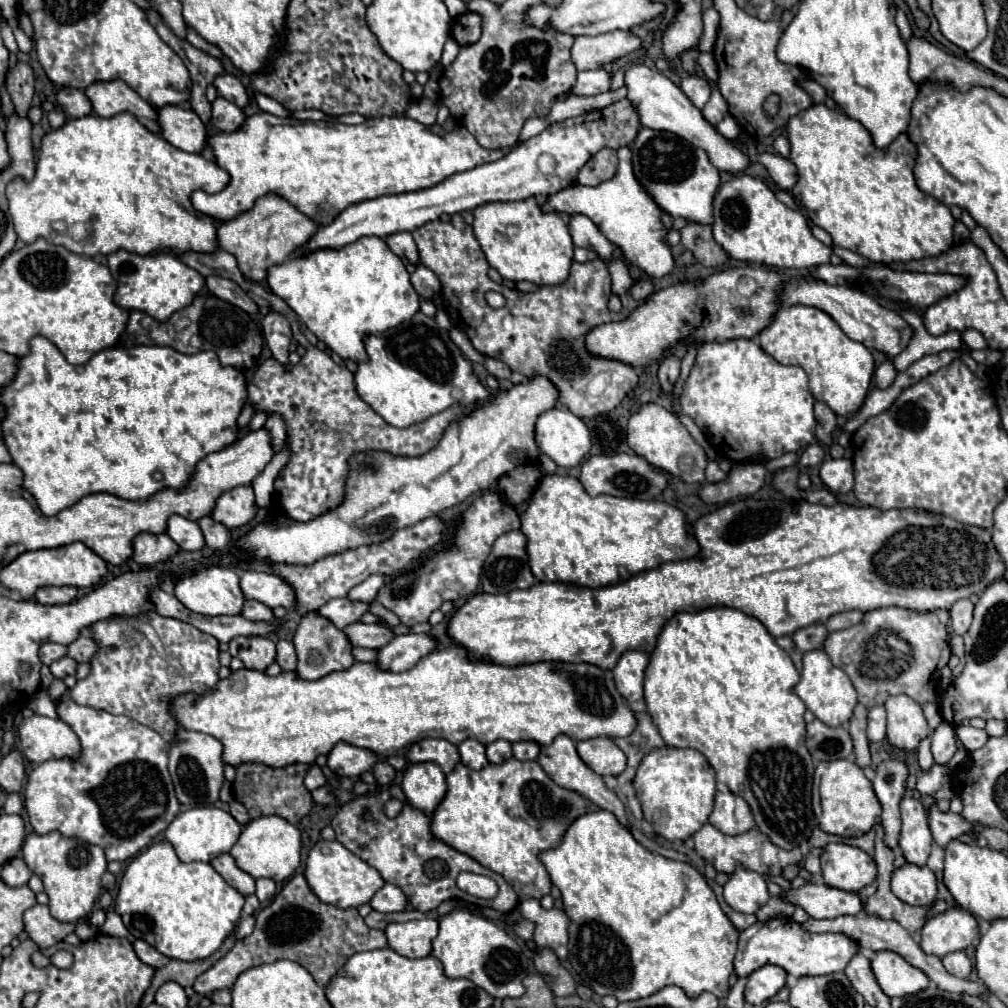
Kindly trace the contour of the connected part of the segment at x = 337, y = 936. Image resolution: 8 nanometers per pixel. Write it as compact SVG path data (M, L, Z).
M295 874L271 900L271 904L255 914L255 930L241 942L235 942L235 946L215 966L211 966L195 980L193 988L199 994L231 990L241 972L283 958L301 964L305 970L309 970L317 986L325 988L329 980L343 968L349 956L353 956L355 952L377 950L385 946L387 936L383 930L369 928L355 908L339 910L331 904L321 902L309 888L305 876Z

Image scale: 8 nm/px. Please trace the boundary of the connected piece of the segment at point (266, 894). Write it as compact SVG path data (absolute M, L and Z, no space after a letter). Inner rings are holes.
M257 878L255 880L255 886L257 886L255 894L257 894L257 898L261 902L267 900L267 898L271 898L275 894L275 890L277 890L277 884L273 880L269 880L269 878Z

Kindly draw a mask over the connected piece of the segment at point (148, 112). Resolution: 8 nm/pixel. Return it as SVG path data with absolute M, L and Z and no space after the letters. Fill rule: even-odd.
M123 80L95 82L85 90L85 94L91 100L97 116L111 118L121 112L131 112L147 130L161 134L157 110L149 102L145 102L133 88L129 88Z

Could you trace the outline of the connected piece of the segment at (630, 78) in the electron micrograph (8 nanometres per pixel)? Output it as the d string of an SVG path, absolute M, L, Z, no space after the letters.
M645 64L633 66L625 74L625 86L627 86L627 98L637 106L639 116L641 116L641 124L645 128L673 132L679 138L687 140L689 144L705 150L711 164L717 166L719 172L739 174L749 166L749 156L737 144L727 140L723 134L717 134L715 124L705 122L705 116L701 114L701 110L697 106L693 106L689 102L689 98L683 94L683 90L673 80L663 76L659 70L649 68Z

